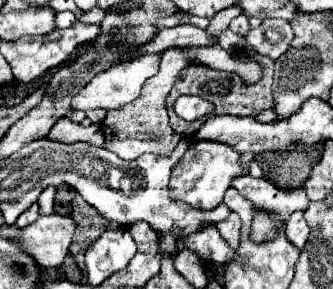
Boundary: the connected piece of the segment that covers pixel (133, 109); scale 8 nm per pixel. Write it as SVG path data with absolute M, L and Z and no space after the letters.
M170 48L170 50L162 52L160 68L152 78L146 80L140 96L134 102L120 106L118 110L110 110L106 114L106 120L100 124L104 138L106 138L106 142L104 142L106 150L114 152L124 160L134 160L144 152L152 152L158 156L170 156L172 154L174 146L178 144L178 140L182 136L170 128L168 112L166 112L166 96L170 94L174 82L178 80L180 70L184 70L190 64L192 64L192 60L188 58L186 48Z

